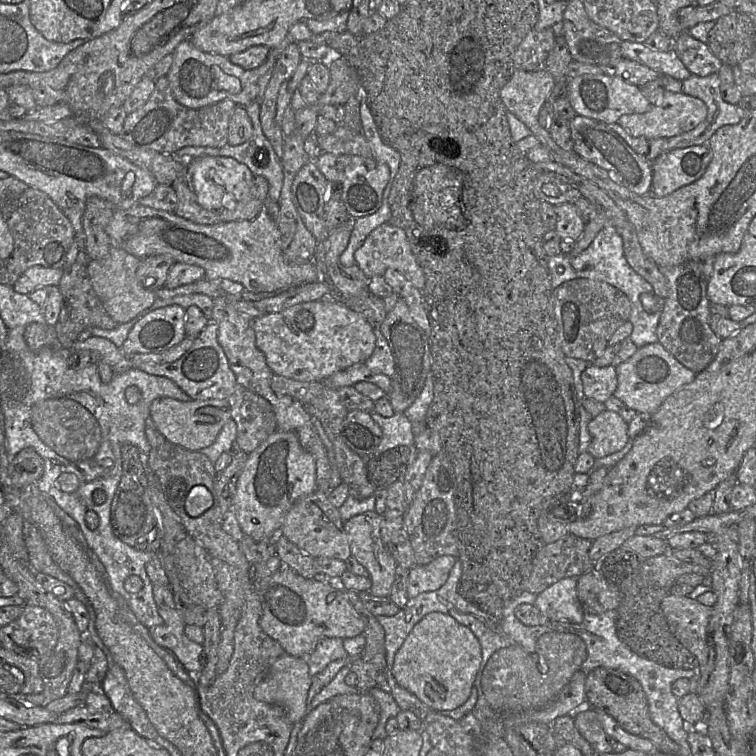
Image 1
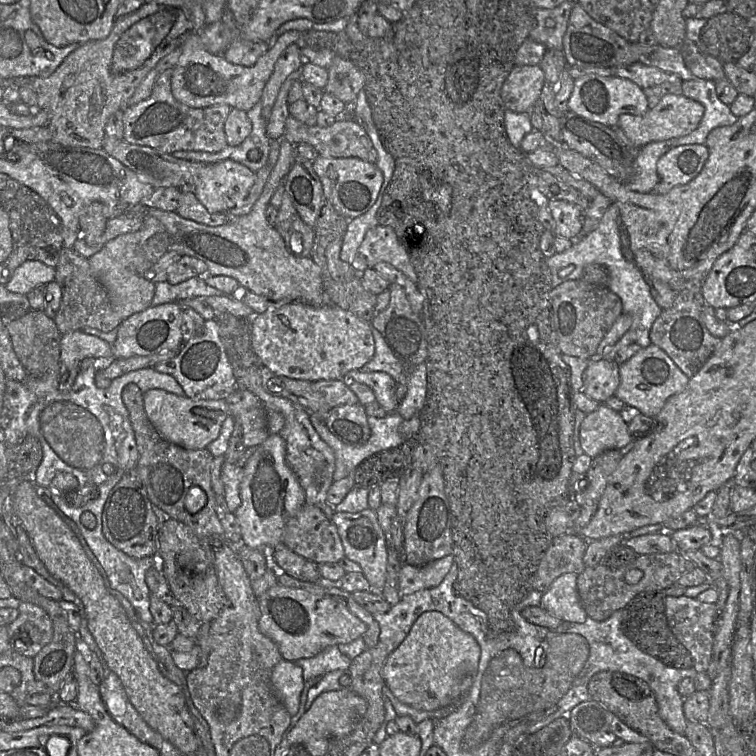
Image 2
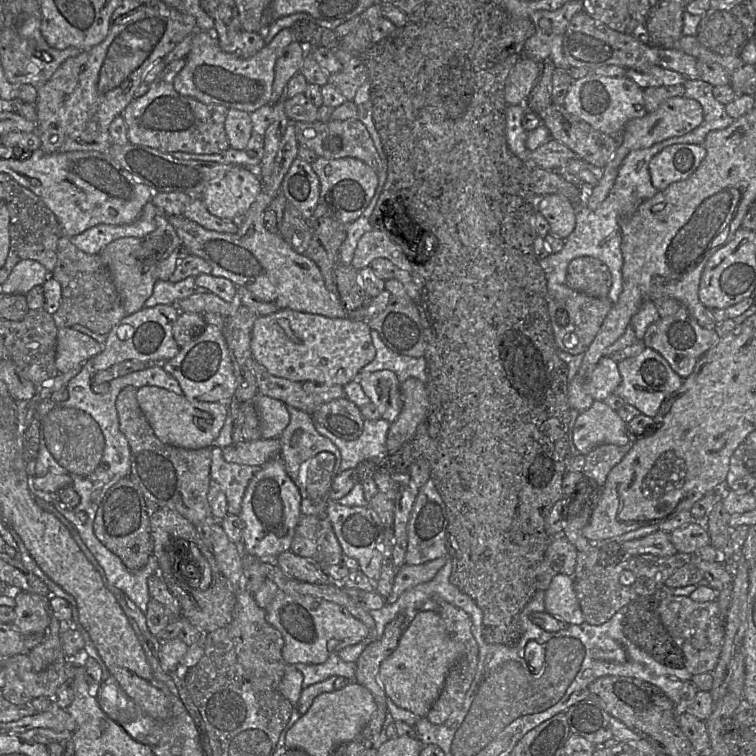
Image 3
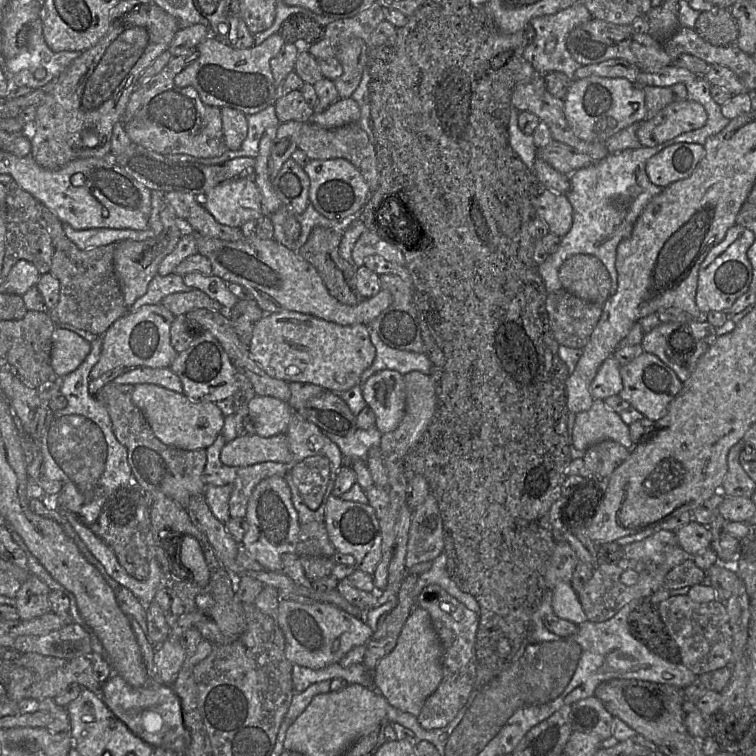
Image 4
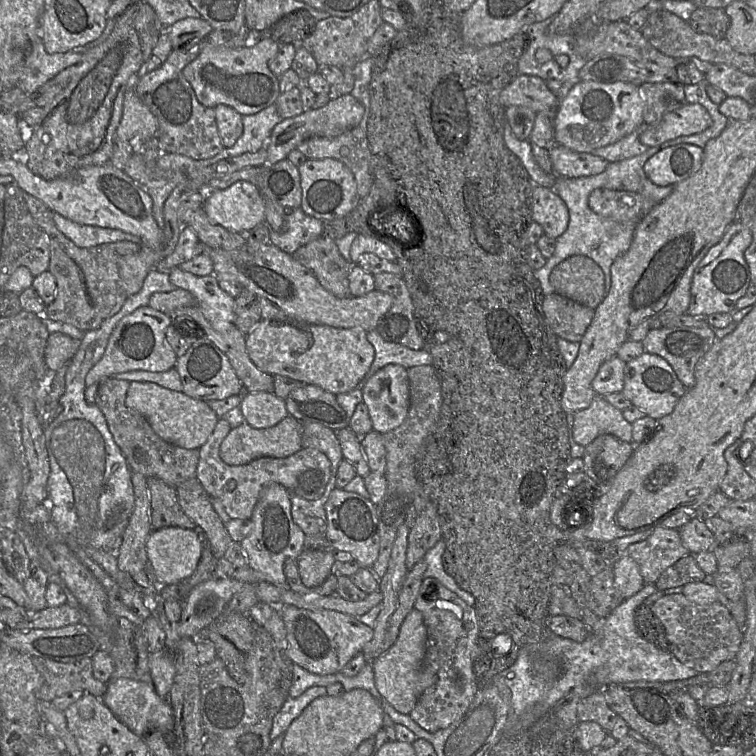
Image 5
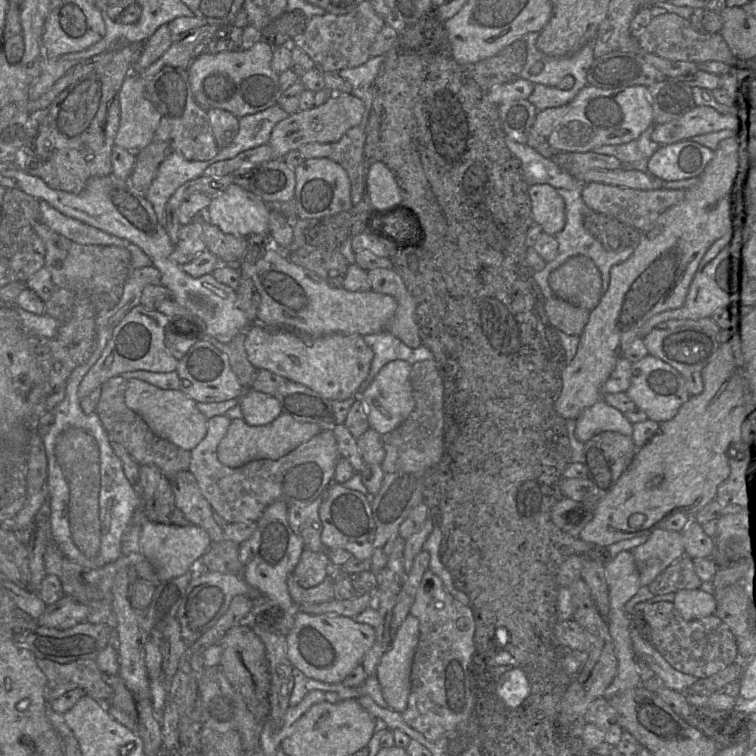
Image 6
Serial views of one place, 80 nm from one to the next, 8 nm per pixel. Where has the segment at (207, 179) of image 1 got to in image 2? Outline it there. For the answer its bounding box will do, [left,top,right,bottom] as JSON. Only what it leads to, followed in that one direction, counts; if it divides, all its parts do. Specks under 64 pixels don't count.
[193,159,256,213]

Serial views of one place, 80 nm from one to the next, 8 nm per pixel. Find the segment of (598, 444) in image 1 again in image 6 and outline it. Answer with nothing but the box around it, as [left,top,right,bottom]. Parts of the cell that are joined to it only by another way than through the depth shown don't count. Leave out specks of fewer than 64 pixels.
[575,399,633,443]

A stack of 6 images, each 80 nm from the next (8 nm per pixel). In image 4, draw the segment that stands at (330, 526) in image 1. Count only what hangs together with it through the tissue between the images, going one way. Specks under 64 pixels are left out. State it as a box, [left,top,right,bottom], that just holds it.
[296,522,336,557]

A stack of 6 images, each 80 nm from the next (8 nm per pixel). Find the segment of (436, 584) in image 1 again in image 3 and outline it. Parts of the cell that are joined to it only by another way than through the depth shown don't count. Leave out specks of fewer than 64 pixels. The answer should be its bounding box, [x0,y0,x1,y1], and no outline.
[386,557,446,603]

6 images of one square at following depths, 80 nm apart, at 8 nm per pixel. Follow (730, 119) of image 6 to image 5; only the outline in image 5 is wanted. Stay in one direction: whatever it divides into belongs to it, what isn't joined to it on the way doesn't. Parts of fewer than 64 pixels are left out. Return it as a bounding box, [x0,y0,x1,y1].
[640,103,712,147]

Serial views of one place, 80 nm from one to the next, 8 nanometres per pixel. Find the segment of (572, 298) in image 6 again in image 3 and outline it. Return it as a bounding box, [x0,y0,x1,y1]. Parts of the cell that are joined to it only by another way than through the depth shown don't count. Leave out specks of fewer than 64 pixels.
[565,256,612,299]

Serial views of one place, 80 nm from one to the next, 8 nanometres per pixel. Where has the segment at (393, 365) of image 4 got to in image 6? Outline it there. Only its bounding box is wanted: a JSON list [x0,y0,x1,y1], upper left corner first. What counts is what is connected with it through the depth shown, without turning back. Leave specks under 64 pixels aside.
[358,330,434,395]

